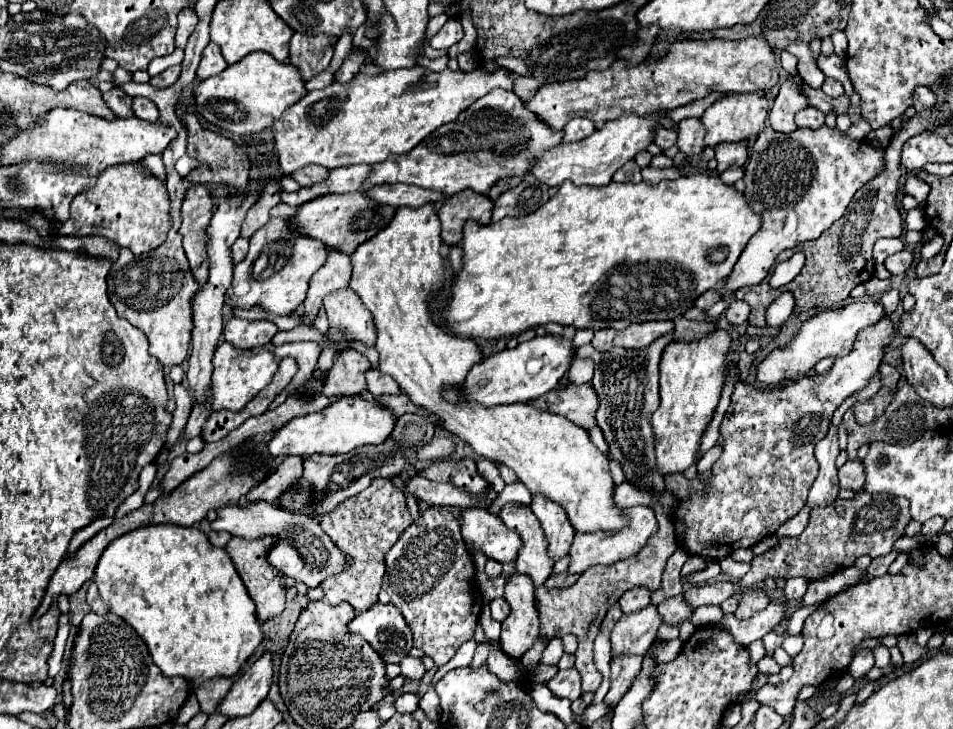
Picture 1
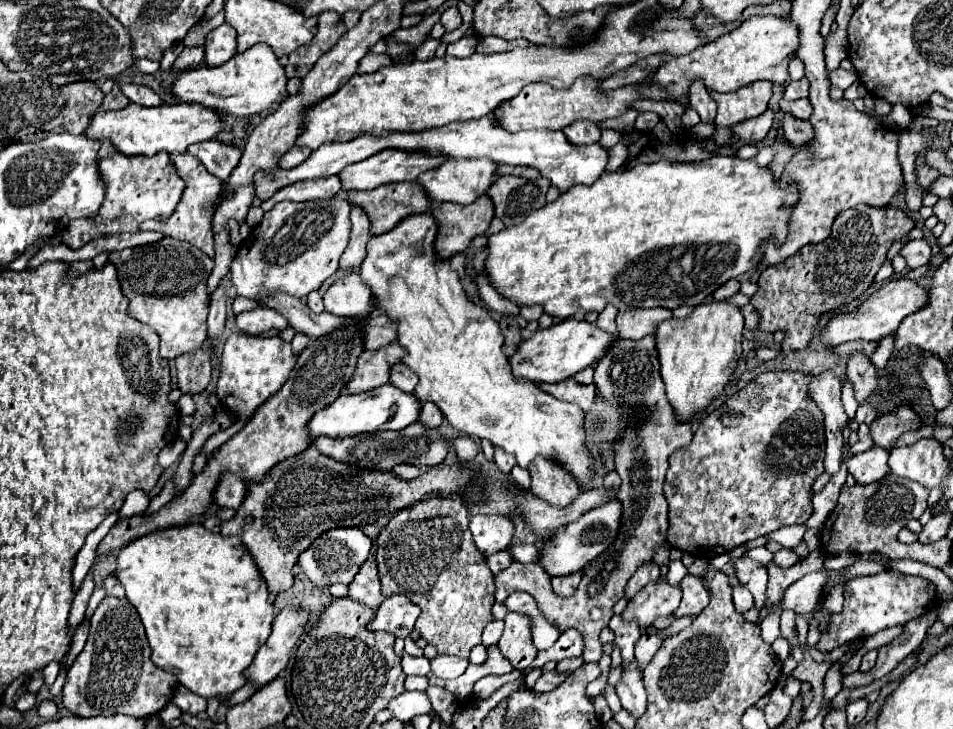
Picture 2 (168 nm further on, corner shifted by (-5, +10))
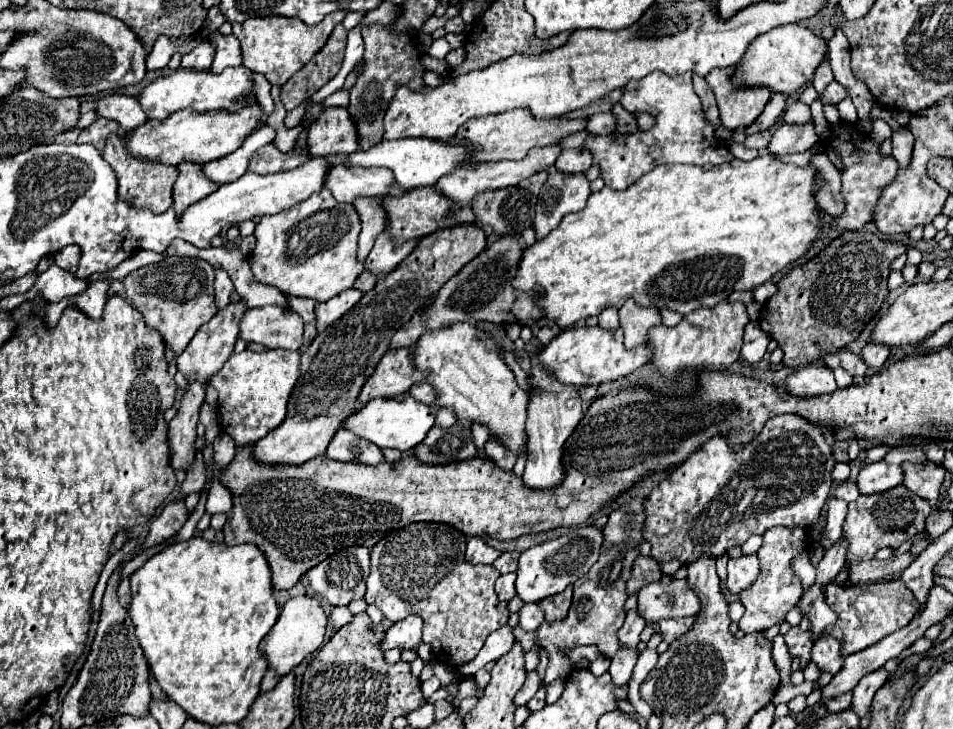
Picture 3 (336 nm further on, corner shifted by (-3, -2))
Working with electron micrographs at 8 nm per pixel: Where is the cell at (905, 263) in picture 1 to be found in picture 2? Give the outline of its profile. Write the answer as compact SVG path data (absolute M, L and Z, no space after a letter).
M912 240L902 248L902 256L908 262L908 268L918 268L930 260L930 244L926 240Z

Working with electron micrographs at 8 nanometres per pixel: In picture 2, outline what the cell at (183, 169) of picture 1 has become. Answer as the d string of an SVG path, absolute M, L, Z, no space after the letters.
M220 140L198 142L189 146L186 152L199 158L200 162L206 166L206 170L216 178L220 178L222 182L228 180L228 176L238 166L238 160L242 156L242 152L236 146L224 144Z

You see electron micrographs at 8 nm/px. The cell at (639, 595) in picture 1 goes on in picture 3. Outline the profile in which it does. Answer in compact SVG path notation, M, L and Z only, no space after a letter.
M640 556L638 562L634 562L634 570L628 580L628 596L636 594L638 590L642 590L642 586L646 586L650 582L658 582L660 578L662 578L660 564L654 558Z

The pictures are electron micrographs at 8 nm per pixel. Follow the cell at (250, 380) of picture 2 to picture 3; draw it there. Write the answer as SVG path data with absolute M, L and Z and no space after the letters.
M244 350L240 354L234 352L220 368L220 372L212 376L210 384L218 390L218 412L222 430L234 438L236 446L252 446L256 440L266 436L284 420L288 396L298 378L298 364L300 352L268 350L258 354L252 350Z

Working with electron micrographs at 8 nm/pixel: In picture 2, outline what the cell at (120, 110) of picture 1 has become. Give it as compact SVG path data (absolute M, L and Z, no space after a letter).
M114 84L112 92L108 92L108 94L104 96L104 102L100 104L98 110L120 110L120 108L124 108L126 104L128 104L128 100L124 98L124 94L120 94L118 84Z

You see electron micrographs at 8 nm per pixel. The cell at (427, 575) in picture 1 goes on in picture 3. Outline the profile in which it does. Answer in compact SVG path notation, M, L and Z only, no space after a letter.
M416 522L398 532L384 536L370 552L370 576L366 580L364 600L376 604L390 622L416 614L424 620L424 642L434 650L434 658L448 668L460 668L476 658L484 640L494 630L502 628L510 616L508 604L500 602L494 592L494 582L500 572L494 566L474 566L464 560L466 536L448 524Z

